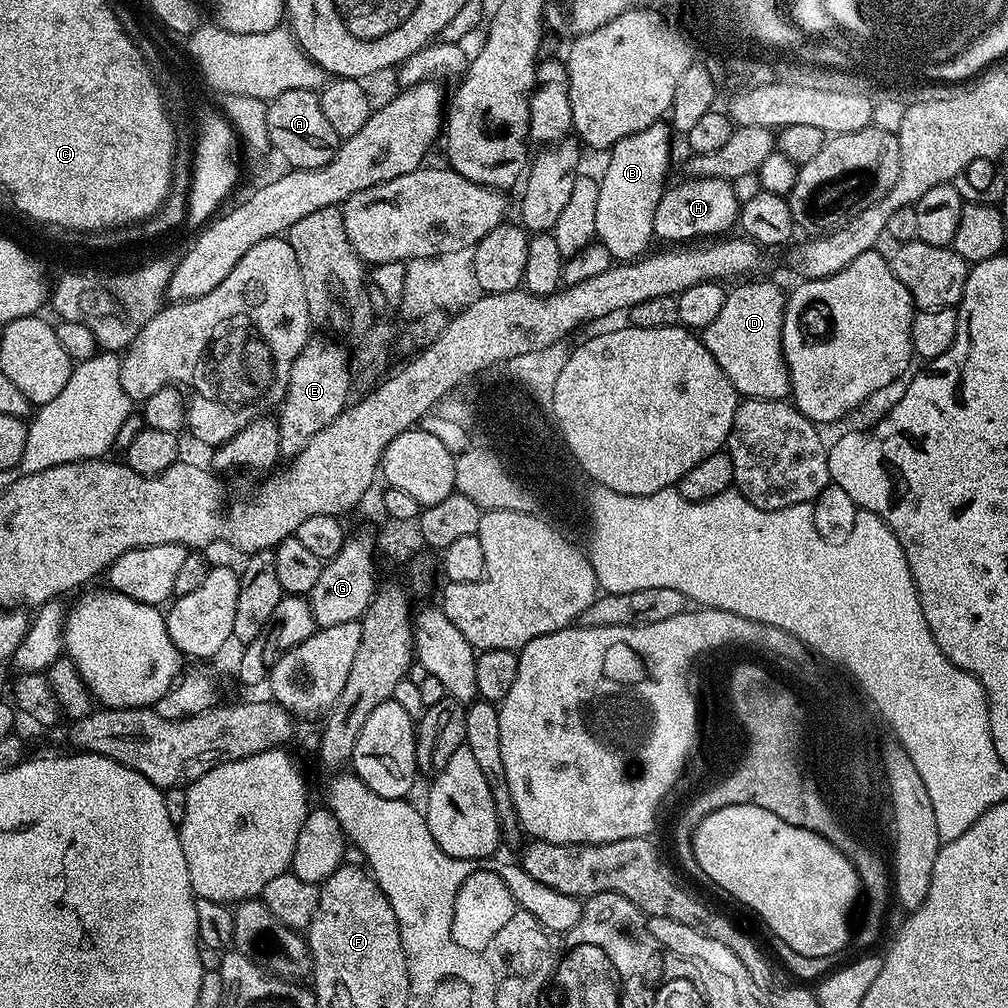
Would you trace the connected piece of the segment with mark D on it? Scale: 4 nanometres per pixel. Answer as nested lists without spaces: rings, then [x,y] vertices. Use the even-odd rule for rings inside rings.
[[[755,280],[737,283],[737,288],[725,295],[722,311],[714,322],[710,322],[710,326],[702,329],[702,339],[706,350],[714,354],[714,362],[722,366],[722,374],[730,378],[741,397],[783,400],[792,391],[788,364],[784,361],[782,350],[786,292],[768,280]]]

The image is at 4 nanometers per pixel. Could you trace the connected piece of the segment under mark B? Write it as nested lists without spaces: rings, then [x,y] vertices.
[[[657,122],[646,126],[638,134],[619,140],[610,149],[612,156],[604,168],[604,177],[598,183],[598,219],[594,221],[596,240],[609,251],[613,261],[635,262],[649,251],[648,243],[654,240],[654,210],[658,210],[658,202],[666,191],[664,179],[668,176],[668,167],[672,164],[672,136],[674,132],[667,123]]]

